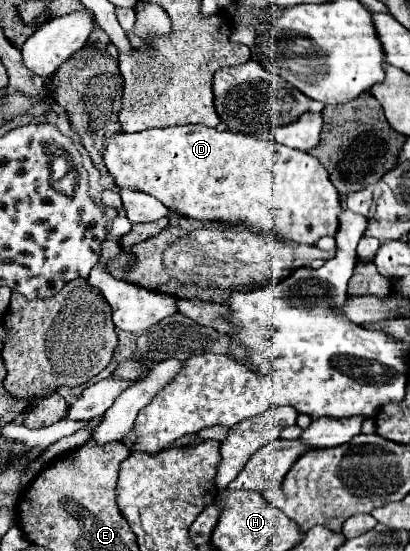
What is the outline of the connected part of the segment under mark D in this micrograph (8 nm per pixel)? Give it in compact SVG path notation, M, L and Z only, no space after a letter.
M201 124L145 130L137 134L117 134L109 140L105 150L105 166L119 188L131 186L151 194L167 208L177 210L183 216L195 220L245 222L253 230L293 240L297 244L317 244L321 236L335 236L337 216L343 210L327 170L311 154L245 134L219 132Z

